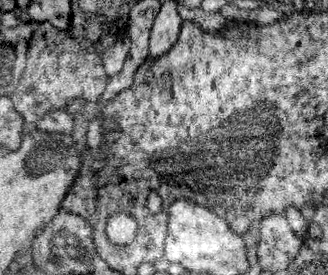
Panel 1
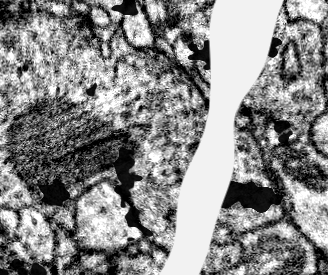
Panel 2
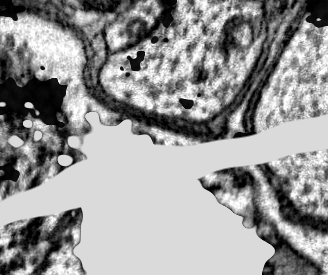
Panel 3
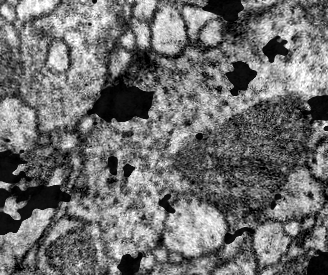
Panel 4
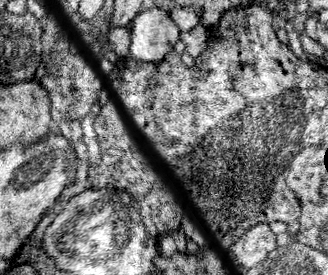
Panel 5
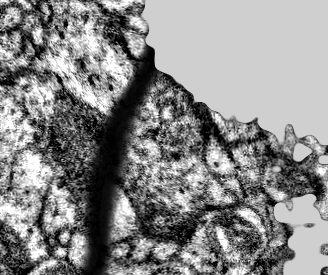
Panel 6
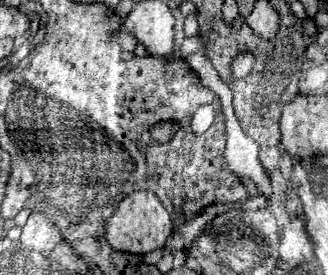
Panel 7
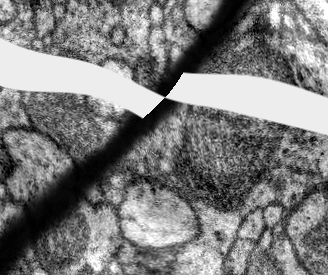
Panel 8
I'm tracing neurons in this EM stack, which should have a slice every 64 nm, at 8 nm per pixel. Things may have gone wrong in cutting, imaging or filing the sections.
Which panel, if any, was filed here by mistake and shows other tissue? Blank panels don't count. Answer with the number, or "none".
3

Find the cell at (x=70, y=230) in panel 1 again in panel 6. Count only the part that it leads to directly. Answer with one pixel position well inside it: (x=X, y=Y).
(x=226, y=245)

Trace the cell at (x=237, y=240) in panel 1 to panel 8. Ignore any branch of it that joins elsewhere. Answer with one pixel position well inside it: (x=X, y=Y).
(x=158, y=218)

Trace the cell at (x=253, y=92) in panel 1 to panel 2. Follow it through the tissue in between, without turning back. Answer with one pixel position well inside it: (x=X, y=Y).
(x=70, y=127)

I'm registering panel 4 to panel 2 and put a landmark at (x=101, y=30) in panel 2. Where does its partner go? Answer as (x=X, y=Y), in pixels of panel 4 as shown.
(x=213, y=42)

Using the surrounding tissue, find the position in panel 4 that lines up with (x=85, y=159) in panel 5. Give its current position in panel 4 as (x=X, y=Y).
(x=70, y=182)

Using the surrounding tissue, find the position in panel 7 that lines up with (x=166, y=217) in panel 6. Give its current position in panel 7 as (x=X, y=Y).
(x=186, y=225)

